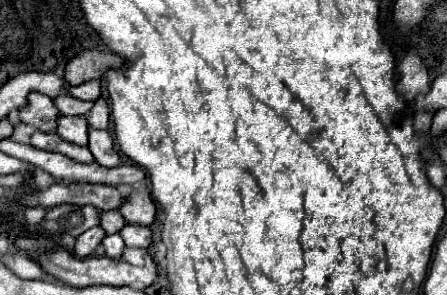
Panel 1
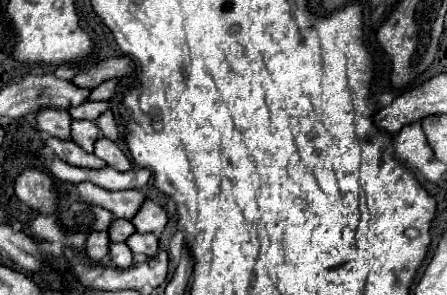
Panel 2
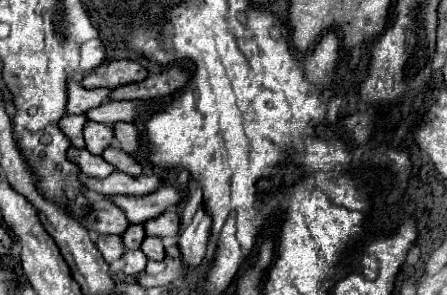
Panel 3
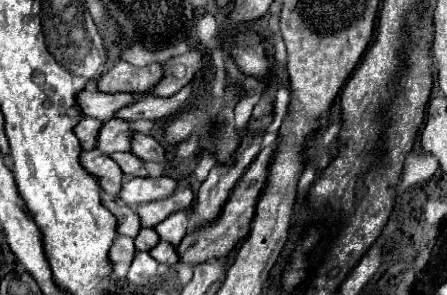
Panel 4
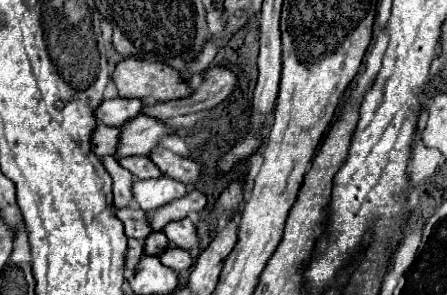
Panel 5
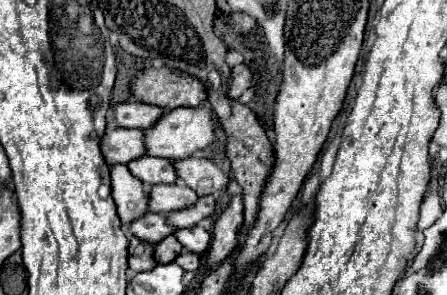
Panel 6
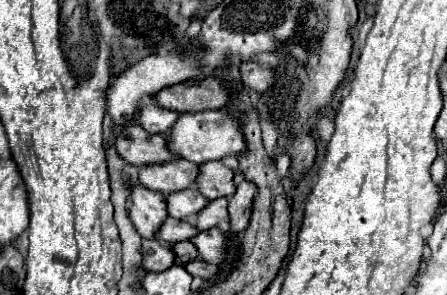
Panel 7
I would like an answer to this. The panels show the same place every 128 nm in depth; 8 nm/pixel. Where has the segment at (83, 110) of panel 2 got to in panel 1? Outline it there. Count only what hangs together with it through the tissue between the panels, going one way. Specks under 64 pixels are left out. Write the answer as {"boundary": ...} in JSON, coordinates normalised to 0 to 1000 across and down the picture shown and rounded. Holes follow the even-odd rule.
{"boundary":[[[130,325],[121,332],[121,353],[143,393],[192,393],[206,373],[206,346],[188,346],[161,325]]]}

